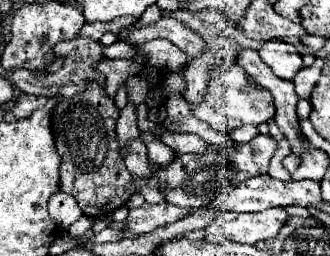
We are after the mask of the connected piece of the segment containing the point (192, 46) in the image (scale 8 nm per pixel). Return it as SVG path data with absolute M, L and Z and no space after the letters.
M162 17L154 25L148 25L148 27L142 27L142 29L132 29L130 35L128 35L128 41L132 45L142 45L142 43L158 39L158 37L164 37L164 39L172 41L190 59L206 49L204 39L200 37L200 33L196 33L196 31L188 29L184 23L180 23L176 19L168 19L168 17Z

